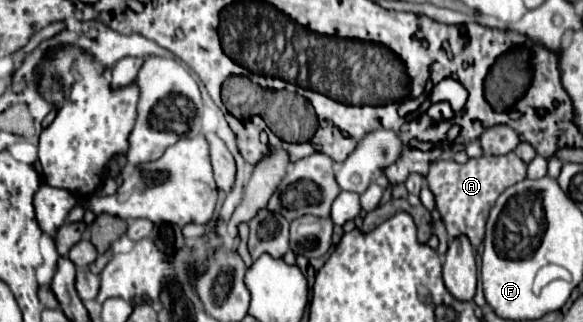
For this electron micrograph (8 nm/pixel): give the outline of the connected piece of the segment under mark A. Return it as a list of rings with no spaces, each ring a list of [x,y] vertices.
[[[516,153],[508,155],[484,155],[480,159],[468,159],[466,165],[460,165],[456,161],[434,161],[430,165],[430,173],[426,175],[428,187],[436,197],[436,209],[440,211],[444,225],[448,229],[450,237],[468,235],[472,245],[478,247],[484,239],[486,219],[490,213],[490,207],[494,207],[498,195],[502,191],[526,177],[526,163],[516,157]]]

